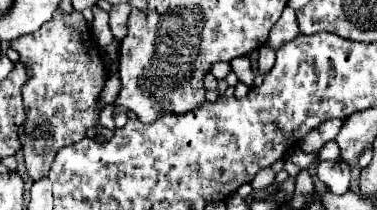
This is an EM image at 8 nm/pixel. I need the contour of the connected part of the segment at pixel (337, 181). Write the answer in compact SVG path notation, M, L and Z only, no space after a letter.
M342 160L320 162L316 176L328 186L332 194L346 194L350 188L350 166Z

